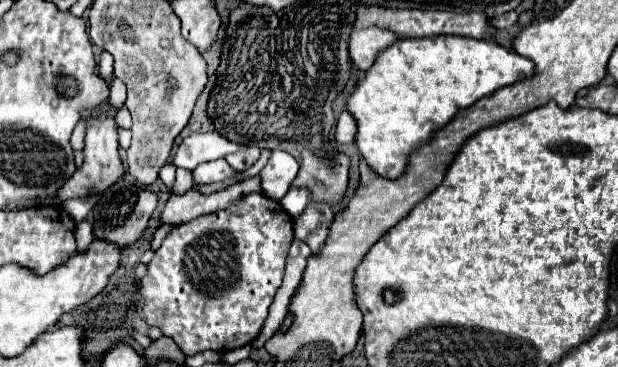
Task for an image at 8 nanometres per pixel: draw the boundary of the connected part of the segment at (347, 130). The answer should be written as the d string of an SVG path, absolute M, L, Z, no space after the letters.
M343 111L339 121L337 121L337 131L335 131L335 143L351 143L355 139L357 123L351 117L349 111Z

